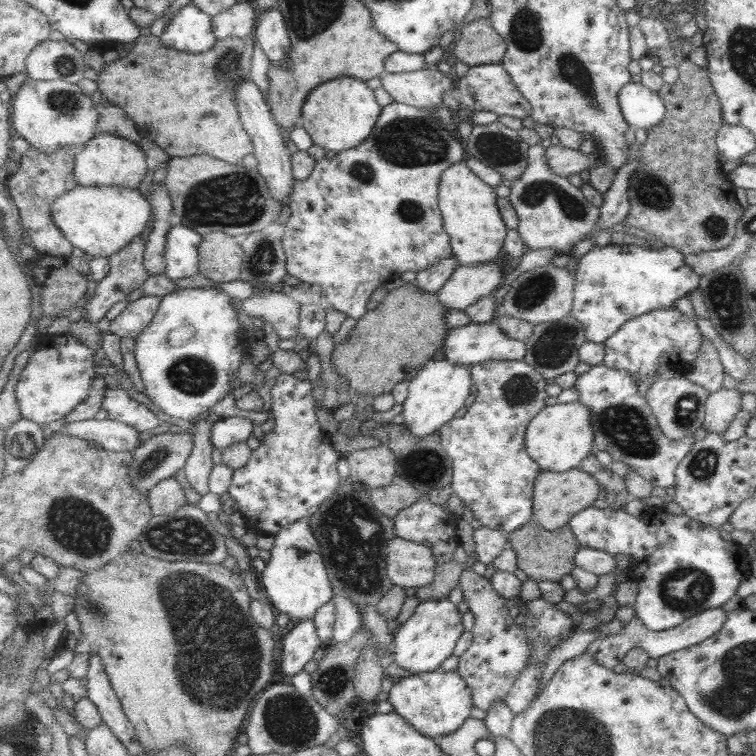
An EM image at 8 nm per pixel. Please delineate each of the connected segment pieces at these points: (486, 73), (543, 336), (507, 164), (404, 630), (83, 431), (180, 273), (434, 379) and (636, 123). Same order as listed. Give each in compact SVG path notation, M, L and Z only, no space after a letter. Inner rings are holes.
M487 63L485 65L469 67L465 76L457 78L457 91L456 95L459 102L471 111L486 110L487 112L496 112L503 116L513 116L515 118L523 119L531 117L534 113L534 107L523 93L519 90L517 84L506 67L501 63Z
M569 314L558 321L542 322L535 325L534 334L527 338L525 362L535 367L546 379L552 381L566 372L573 372L579 364L581 346L588 342L585 326L577 317Z
M501 122L475 125L465 142L470 157L477 157L509 180L521 178L529 162L530 144L525 142L518 130L512 130Z
M433 598L420 603L395 634L395 641L391 645L393 661L413 675L441 669L443 662L453 656L457 640L463 634L461 615L462 611L459 610L457 603L447 598Z
M113 419L65 422L59 431L93 441L97 447L119 452L132 452L141 445L141 431Z
M176 223L167 238L164 274L175 281L199 275L199 248L203 240L198 231Z
M449 359L430 360L407 384L407 400L402 404L404 422L413 435L431 436L455 418L455 414L465 406L465 400L471 396L474 377L468 366L454 363Z
M631 82L622 88L619 103L632 130L648 130L659 126L667 116L667 105L658 92L643 83Z

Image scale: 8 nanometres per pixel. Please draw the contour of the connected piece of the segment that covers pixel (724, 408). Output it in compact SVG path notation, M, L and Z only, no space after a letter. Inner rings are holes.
M721 387L715 392L710 392L705 402L702 428L709 432L723 433L739 409L740 392L737 389Z

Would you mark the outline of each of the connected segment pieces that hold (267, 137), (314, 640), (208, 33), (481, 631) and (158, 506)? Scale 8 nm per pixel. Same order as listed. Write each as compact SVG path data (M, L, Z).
M250 78L245 82L241 82L235 90L235 101L238 102L240 114L242 115L243 126L246 127L247 132L251 135L255 145L254 156L258 161L255 168L267 179L270 183L271 193L278 201L286 201L289 205L290 195L293 194L295 186L294 172L292 168L292 155L289 148L283 142L281 136L281 125L277 123L277 119L273 116L271 105L267 103L267 99L259 92L259 88L253 83Z
M314 619L293 623L282 640L279 668L287 680L303 671L305 664L314 660L319 647L324 646L318 635Z
M193 4L177 11L160 37L167 46L192 53L205 53L218 41L214 17Z
M473 570L461 574L458 588L469 601L469 612L474 616L471 629L473 640L469 648L459 657L457 671L466 679L474 694L474 706L488 712L495 702L504 700L512 690L514 682L529 665L531 644L529 634L519 632L519 626L505 608L505 597L501 596L487 579Z
M174 477L154 486L150 490L149 499L154 516L171 514L189 504L183 486Z

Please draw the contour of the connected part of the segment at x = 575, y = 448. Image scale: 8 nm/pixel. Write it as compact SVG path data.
M577 401L548 405L527 428L526 449L542 470L566 472L579 468L595 448L595 427L591 407Z

